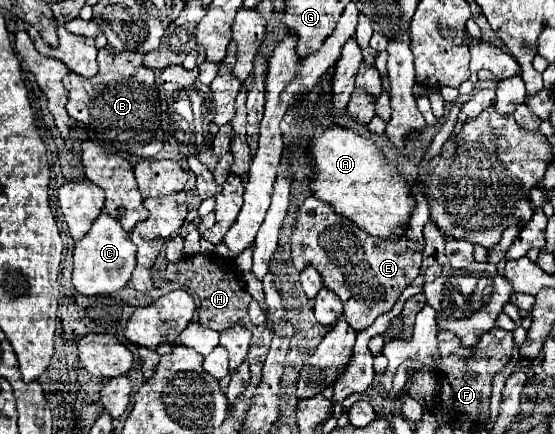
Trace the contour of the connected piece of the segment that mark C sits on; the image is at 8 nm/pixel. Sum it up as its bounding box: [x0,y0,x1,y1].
[73,213,135,295]

